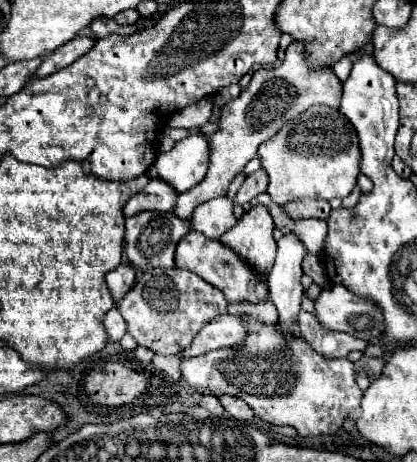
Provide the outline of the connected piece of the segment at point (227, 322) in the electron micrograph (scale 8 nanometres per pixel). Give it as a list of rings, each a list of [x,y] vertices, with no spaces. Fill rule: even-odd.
[[[233,315],[215,317],[195,335],[191,345],[181,351],[181,357],[197,357],[213,349],[235,347],[239,345],[239,341],[243,341],[245,333],[247,329],[239,317]]]

